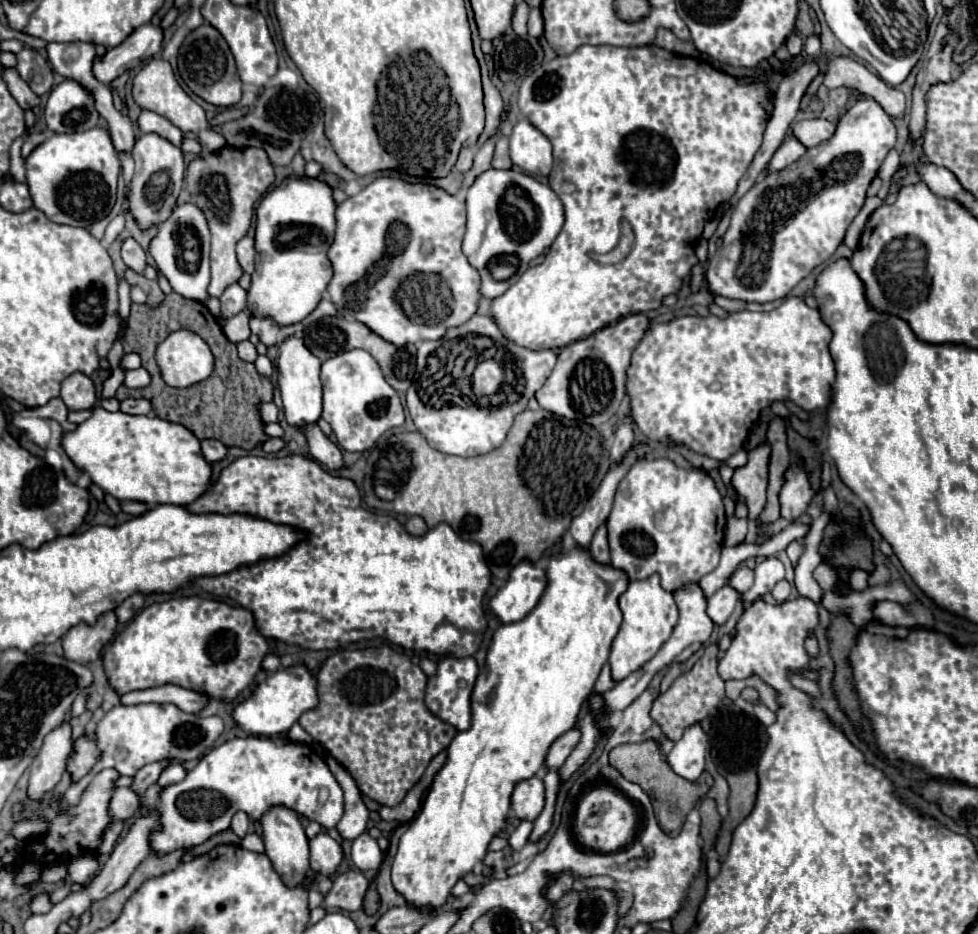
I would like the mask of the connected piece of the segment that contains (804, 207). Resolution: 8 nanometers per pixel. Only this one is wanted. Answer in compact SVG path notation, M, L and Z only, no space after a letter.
M865 98L839 120L833 138L809 148L803 158L789 164L785 170L771 172L759 180L733 208L723 242L709 258L707 278L711 290L725 298L759 304L785 298L799 284L799 280L809 276L817 266L825 264L843 242L849 224L865 204L871 180L877 176L877 170L893 144L895 126L889 120L889 114L873 98Z

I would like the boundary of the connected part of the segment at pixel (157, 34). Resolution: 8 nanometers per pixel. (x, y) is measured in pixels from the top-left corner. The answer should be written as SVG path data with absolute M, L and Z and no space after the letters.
M153 24L139 26L123 44L111 48L101 60L95 60L93 66L95 78L101 80L103 84L109 84L123 72L139 68L161 50L161 42L163 42L161 26Z

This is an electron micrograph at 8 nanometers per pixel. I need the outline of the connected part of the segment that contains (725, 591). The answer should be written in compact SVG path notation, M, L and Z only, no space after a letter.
M723 586L719 588L711 598L709 598L709 606L707 606L707 614L715 624L725 624L725 620L731 616L731 612L735 610L735 604L739 600L741 594L737 594L737 590L733 590L731 586Z

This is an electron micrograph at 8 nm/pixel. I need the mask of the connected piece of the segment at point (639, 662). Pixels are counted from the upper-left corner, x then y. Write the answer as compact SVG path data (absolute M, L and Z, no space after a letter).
M657 574L645 580L631 582L627 592L619 598L619 604L623 610L623 624L619 628L619 634L613 640L613 648L609 656L611 678L615 682L621 682L631 672L639 670L647 660L651 660L659 652L659 648L669 640L673 626L677 624L679 618L673 594L661 588Z

